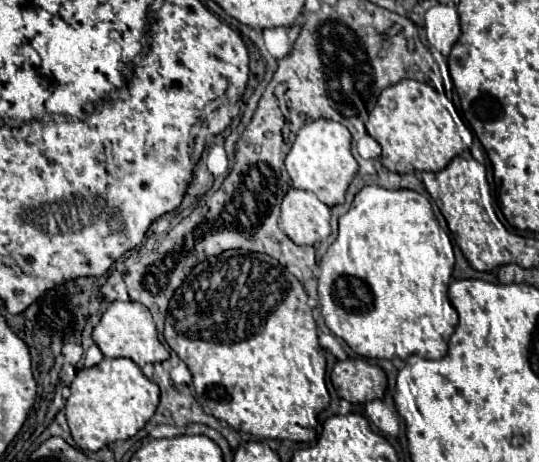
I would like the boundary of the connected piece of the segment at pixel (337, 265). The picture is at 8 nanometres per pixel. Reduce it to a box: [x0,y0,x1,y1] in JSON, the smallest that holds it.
[319,186,458,360]

